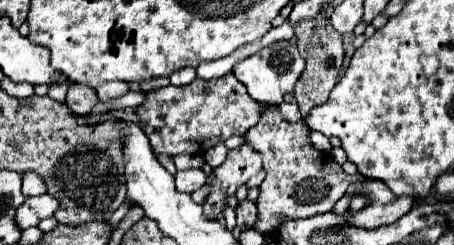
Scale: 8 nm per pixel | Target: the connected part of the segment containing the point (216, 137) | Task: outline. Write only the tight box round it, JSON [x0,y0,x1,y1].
[137,73,259,155]

